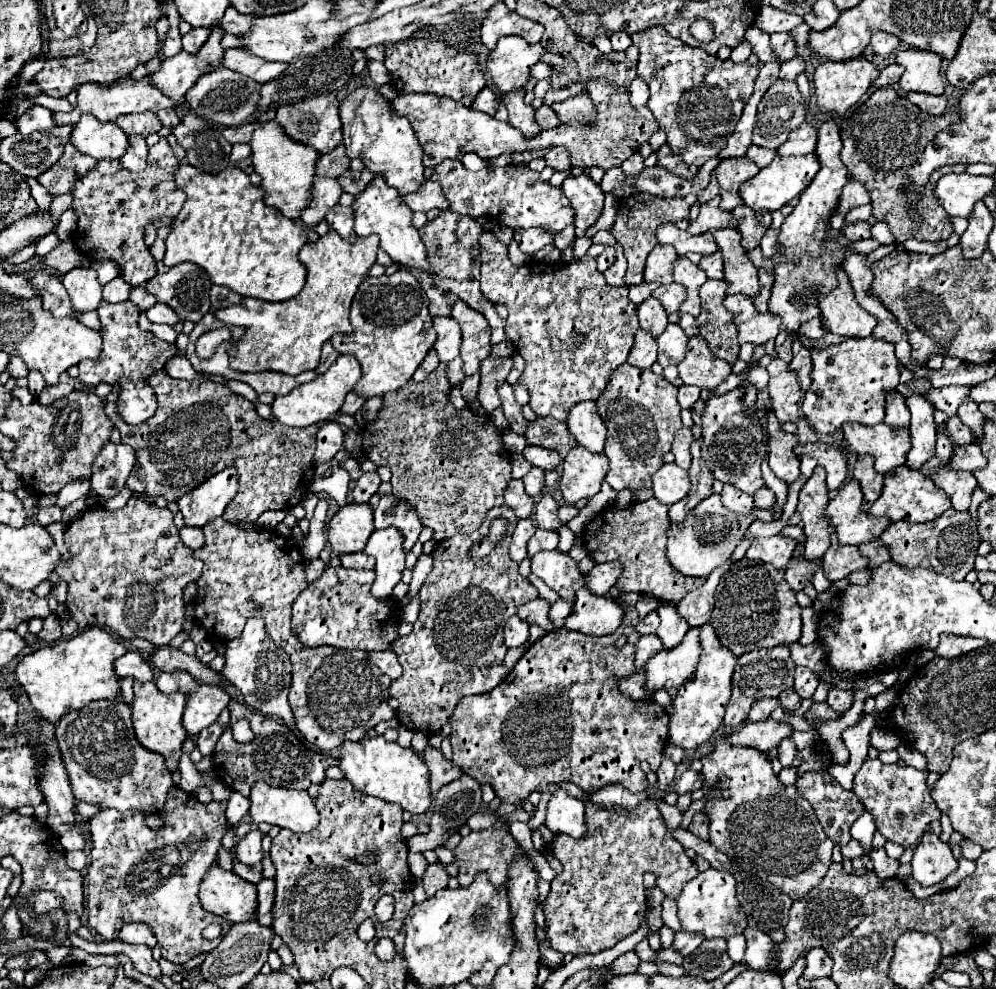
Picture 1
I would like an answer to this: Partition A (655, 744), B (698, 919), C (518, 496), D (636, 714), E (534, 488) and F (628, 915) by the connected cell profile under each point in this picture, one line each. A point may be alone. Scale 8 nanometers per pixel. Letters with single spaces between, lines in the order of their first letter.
A D
B
C
E
F

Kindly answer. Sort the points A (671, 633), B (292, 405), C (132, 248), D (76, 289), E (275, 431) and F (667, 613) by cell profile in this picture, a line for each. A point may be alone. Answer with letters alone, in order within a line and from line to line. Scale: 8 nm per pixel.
A F
B
C
D
E

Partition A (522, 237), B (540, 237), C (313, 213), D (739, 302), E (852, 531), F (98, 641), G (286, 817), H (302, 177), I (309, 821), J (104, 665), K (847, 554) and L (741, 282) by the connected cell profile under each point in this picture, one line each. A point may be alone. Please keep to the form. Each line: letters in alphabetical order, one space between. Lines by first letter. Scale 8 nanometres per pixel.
A B
C
D
E
F J
G I
H
K
L

